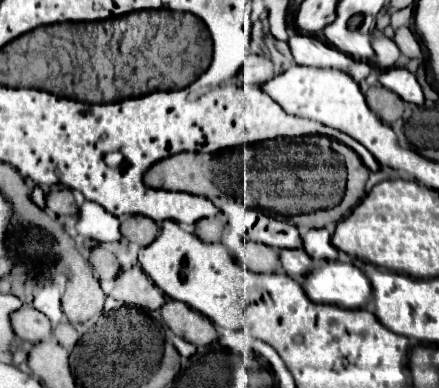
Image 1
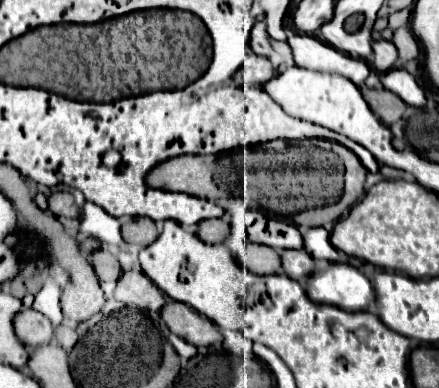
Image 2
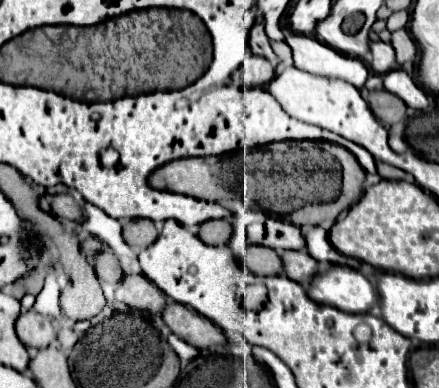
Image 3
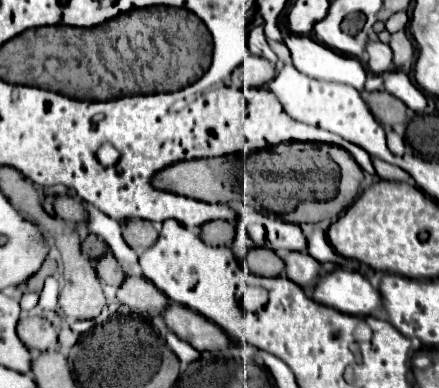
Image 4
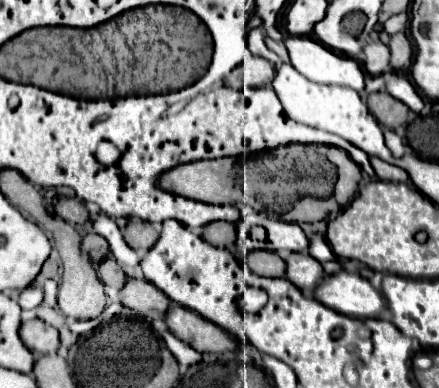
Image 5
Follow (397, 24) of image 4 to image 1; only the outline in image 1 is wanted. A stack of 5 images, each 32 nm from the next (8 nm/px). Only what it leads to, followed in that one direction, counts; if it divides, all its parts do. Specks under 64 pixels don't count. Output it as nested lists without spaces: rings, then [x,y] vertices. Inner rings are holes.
[[[412,6],[402,8],[402,10],[396,10],[396,12],[392,14],[392,22],[390,22],[390,26],[392,26],[394,30],[400,28],[400,26],[410,26],[410,24],[412,24],[412,12],[414,12]]]

